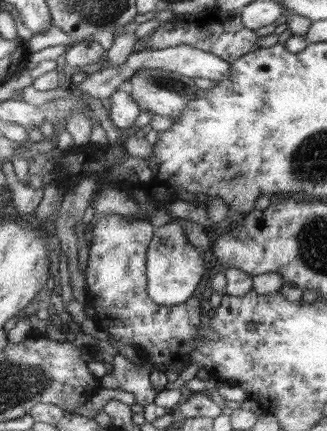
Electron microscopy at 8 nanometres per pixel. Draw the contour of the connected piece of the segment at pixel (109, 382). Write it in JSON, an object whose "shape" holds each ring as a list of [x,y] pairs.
{"shape":[[[119,352],[114,357],[114,363],[109,366],[109,371],[101,378],[103,388],[120,389],[132,393],[136,404],[142,406],[154,403],[157,391],[150,381],[150,372],[142,370],[139,364],[134,364],[130,359]]]}

